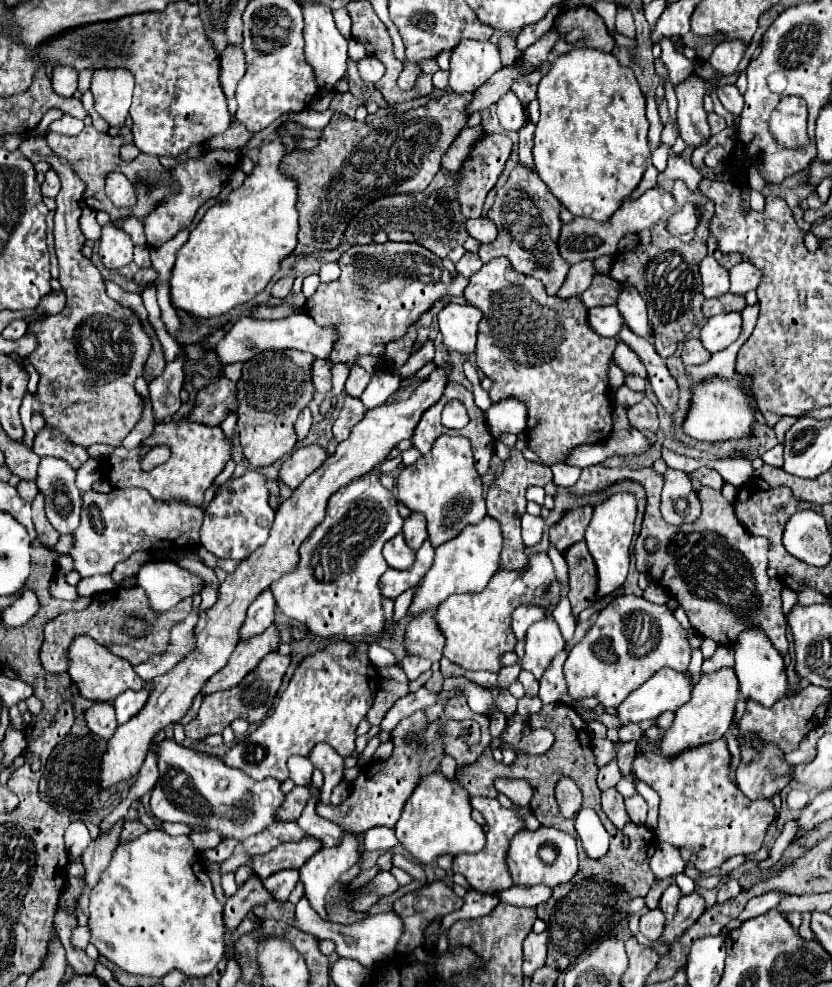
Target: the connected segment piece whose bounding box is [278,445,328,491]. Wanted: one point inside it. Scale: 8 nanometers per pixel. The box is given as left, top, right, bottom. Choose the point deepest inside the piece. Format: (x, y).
(305, 460)

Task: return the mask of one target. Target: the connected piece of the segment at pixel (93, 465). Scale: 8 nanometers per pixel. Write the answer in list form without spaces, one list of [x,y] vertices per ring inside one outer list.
[[[90,459],[77,470],[76,486],[84,493],[90,490],[101,476],[100,461]]]

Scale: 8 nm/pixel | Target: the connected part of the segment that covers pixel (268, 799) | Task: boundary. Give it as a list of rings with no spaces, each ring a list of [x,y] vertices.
[[[164,739],[152,745],[158,755],[158,783],[152,789],[150,809],[160,821],[180,821],[190,827],[202,825],[214,829],[222,837],[244,839],[260,833],[274,823],[274,813],[284,801],[280,783],[276,779],[254,781],[246,773],[226,767],[220,759],[196,753],[188,747],[176,745],[174,739]]]

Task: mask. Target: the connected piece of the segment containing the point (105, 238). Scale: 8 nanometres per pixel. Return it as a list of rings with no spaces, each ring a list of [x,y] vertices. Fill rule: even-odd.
[[[112,223],[102,227],[98,255],[108,269],[120,269],[132,261],[132,239]]]

